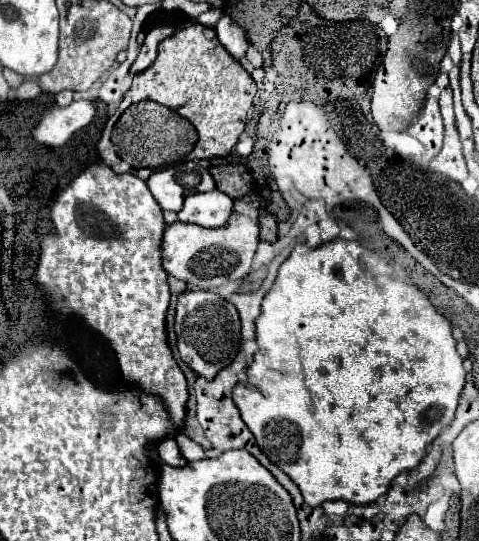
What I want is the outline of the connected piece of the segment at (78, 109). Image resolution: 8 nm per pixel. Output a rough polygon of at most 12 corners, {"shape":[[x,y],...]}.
{"shape":[[52,104],[44,110],[32,138],[60,148],[88,126],[94,104]]}

